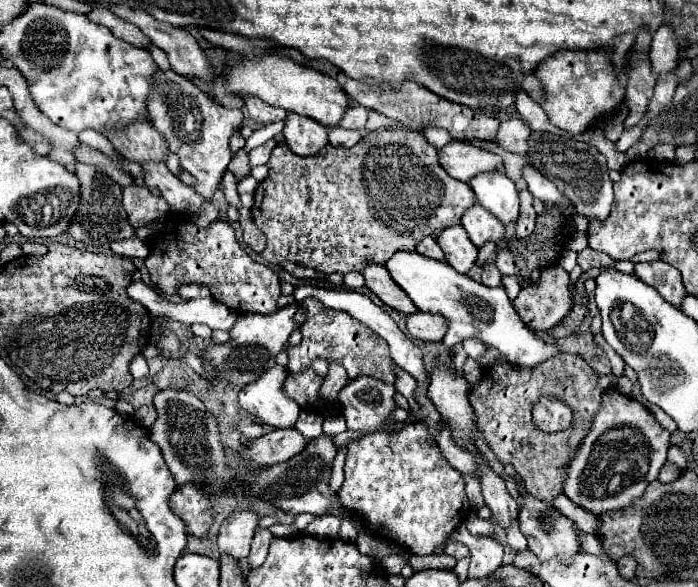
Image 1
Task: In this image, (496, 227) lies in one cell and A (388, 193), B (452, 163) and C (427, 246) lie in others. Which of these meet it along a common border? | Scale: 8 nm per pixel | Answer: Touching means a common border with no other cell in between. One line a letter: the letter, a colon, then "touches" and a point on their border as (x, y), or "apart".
A: touches (466, 210)
B: apart
C: apart

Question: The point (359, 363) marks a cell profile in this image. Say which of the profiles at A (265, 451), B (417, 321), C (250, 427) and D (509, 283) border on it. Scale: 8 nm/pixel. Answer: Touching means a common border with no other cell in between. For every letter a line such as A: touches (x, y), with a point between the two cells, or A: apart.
A: apart
B: apart
C: apart
D: apart

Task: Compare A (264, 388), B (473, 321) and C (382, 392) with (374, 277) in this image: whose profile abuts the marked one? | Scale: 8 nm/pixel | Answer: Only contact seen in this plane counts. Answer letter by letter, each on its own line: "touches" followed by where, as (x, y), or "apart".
A: apart
B: touches (401, 288)
C: apart

